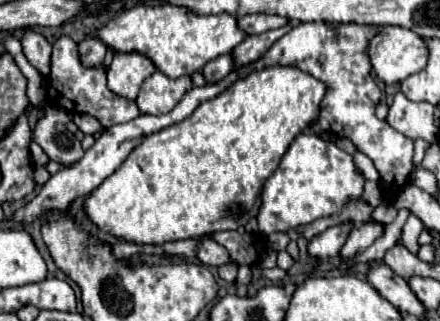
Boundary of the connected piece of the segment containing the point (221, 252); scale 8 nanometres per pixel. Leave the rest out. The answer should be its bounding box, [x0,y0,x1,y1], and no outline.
[196,238,230,266]

